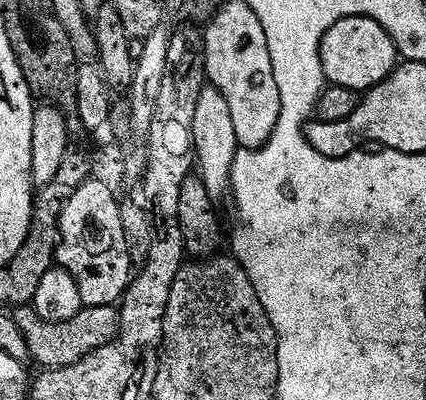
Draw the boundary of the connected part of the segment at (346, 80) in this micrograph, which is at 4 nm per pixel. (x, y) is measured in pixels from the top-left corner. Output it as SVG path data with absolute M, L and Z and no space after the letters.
M344 18L323 36L321 63L328 85L368 92L392 76L399 65L399 55L391 36L375 20Z

